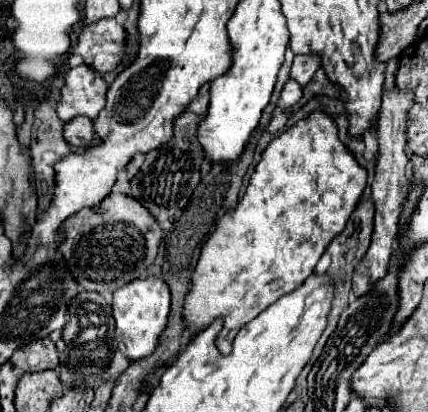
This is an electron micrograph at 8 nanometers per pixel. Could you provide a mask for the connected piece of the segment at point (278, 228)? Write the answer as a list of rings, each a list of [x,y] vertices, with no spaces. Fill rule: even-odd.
[[[313,112],[271,140],[271,144],[261,154],[245,196],[237,202],[235,210],[229,210],[221,216],[215,232],[203,246],[199,264],[191,276],[191,292],[187,294],[187,304],[183,304],[183,318],[187,328],[193,324],[191,334],[199,334],[215,318],[223,318],[223,328],[217,334],[215,344],[221,354],[231,352],[233,338],[243,324],[259,316],[281,296],[299,288],[313,274],[313,268],[329,242],[345,228],[365,184],[367,172],[341,144],[337,138],[335,122],[323,112]]]

